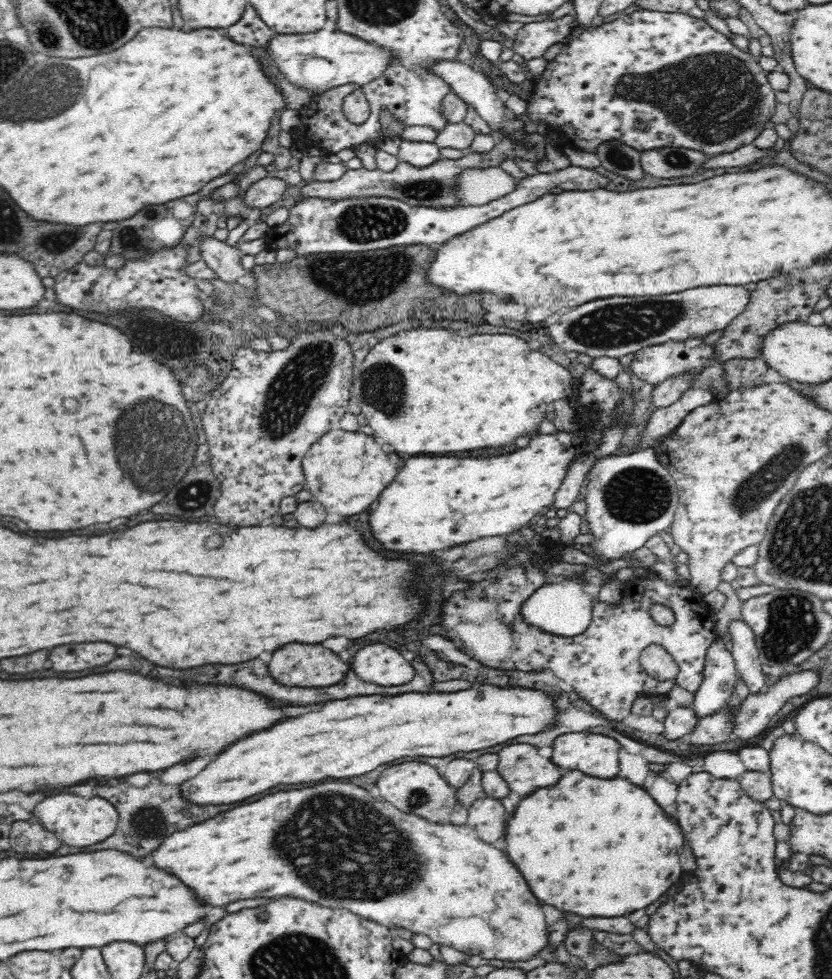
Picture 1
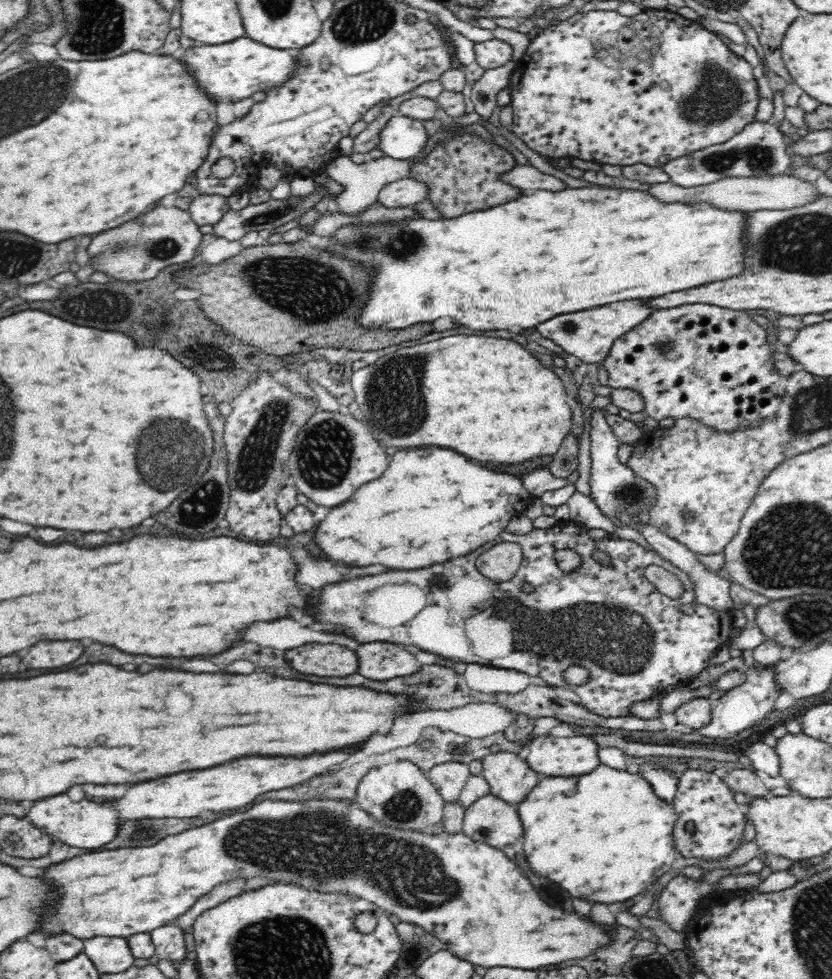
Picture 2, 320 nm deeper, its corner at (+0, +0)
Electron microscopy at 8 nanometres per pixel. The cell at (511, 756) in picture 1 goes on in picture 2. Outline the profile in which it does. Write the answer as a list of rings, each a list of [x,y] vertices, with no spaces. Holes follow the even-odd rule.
[[[508,751],[491,753],[482,760],[483,778],[488,780],[491,794],[510,804],[519,804],[544,776],[535,772],[527,760]]]

